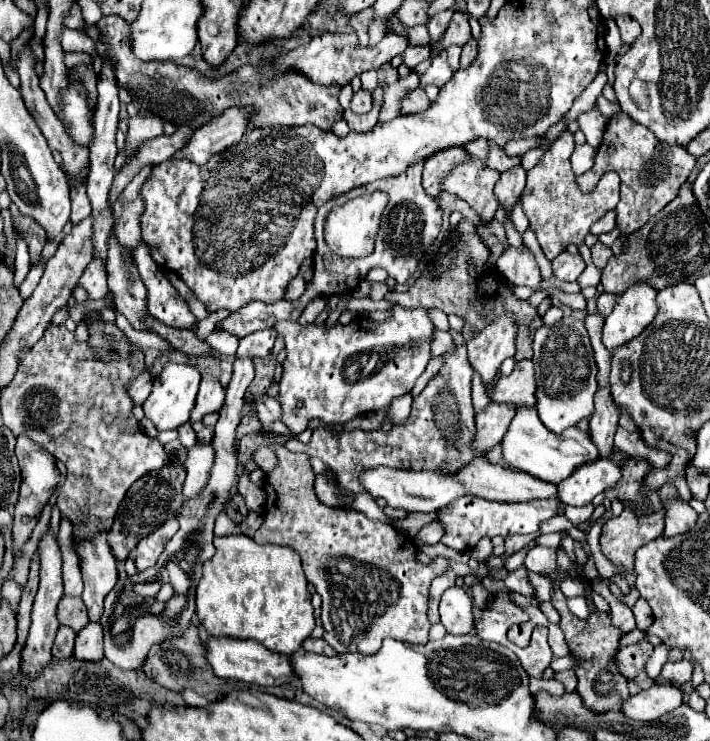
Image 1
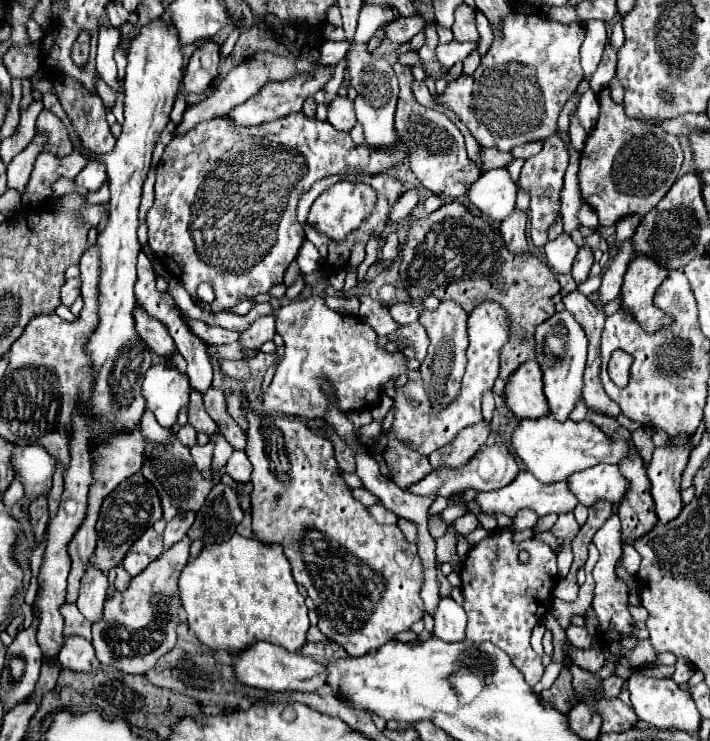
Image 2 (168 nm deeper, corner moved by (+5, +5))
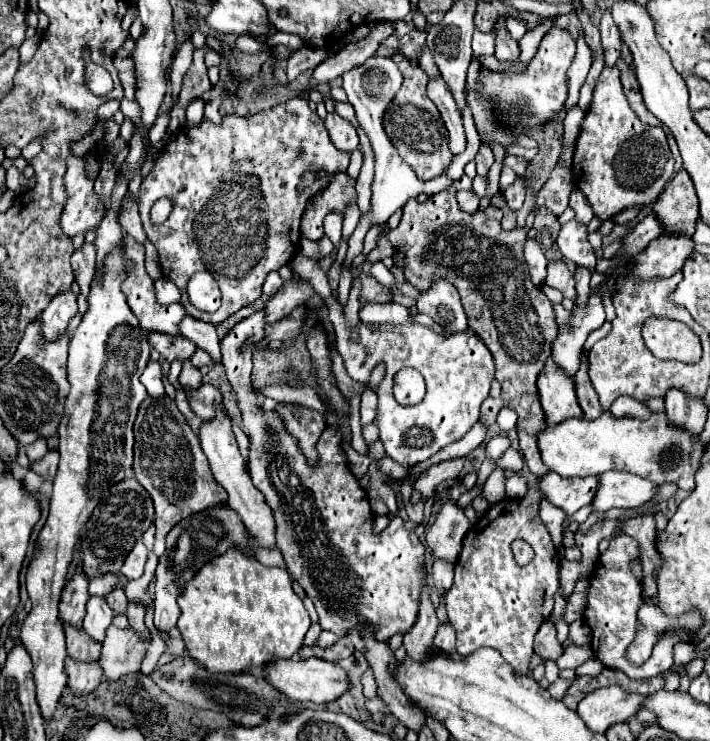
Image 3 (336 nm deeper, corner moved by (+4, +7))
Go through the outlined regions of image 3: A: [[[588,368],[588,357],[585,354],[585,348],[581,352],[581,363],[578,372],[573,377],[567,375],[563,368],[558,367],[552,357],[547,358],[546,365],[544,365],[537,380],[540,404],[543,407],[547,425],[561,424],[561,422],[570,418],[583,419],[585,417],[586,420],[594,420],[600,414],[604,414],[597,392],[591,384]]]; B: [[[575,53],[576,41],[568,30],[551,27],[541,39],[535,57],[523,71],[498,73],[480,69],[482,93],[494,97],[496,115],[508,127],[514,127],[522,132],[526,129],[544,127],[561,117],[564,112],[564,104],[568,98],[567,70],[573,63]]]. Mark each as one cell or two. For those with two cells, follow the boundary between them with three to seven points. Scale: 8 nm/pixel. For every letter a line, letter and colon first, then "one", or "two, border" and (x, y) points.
A: two, border (573, 377), (576, 400), (584, 416)
B: one

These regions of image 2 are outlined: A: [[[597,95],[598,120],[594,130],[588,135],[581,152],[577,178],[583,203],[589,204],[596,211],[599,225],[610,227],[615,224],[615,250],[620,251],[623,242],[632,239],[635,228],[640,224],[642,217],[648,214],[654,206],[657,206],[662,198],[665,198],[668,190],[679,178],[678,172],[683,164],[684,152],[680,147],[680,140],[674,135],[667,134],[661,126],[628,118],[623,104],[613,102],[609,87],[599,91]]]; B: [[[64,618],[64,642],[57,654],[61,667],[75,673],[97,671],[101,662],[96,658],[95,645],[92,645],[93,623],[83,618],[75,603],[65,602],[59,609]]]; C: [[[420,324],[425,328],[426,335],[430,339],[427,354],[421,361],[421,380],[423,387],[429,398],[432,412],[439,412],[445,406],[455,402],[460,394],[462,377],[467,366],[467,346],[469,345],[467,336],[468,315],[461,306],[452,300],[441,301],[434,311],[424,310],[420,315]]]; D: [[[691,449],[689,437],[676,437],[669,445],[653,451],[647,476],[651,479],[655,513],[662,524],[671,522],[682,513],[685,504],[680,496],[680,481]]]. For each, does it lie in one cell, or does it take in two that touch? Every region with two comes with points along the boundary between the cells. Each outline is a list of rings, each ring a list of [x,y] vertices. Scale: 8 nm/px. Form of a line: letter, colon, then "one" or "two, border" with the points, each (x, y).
A: two, border (641, 217), (638, 214), (626, 215), (615, 225)
B: two, border (64, 637), (78, 635), (90, 641)
C: one
D: one

